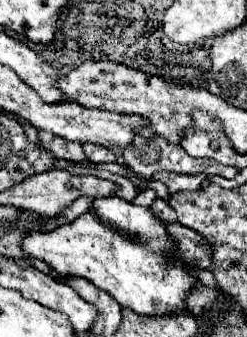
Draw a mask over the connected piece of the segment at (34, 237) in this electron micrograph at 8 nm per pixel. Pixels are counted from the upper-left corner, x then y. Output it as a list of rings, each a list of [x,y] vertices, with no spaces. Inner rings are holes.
[[[118,196],[100,198],[92,202],[90,212],[82,214],[70,224],[62,224],[54,230],[30,230],[20,244],[22,252],[30,258],[38,258],[54,268],[58,274],[84,276],[96,288],[112,294],[122,308],[140,312],[142,316],[176,316],[188,314],[186,298],[198,284],[198,266],[188,264],[178,256],[178,244],[166,230],[166,224],[152,214],[150,208],[136,206]]]

